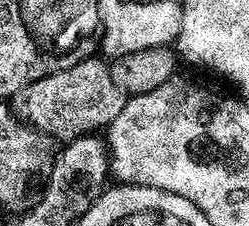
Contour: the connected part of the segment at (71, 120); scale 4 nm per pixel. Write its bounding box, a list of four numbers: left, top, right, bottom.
[24,58,128,142]

